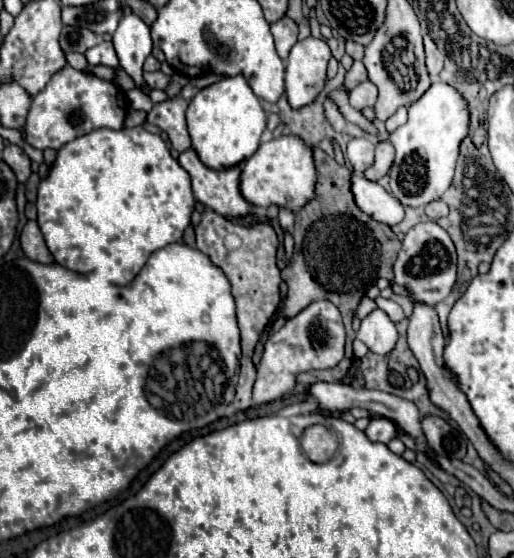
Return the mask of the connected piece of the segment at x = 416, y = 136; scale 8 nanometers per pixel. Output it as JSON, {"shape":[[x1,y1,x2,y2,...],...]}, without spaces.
{"shape":[[433,82,429,90,409,106,409,120,391,134,391,144,397,150,395,164,389,170,391,194,403,206,427,206,439,200,451,186,459,146,467,134,469,108,465,98,451,84]]}

